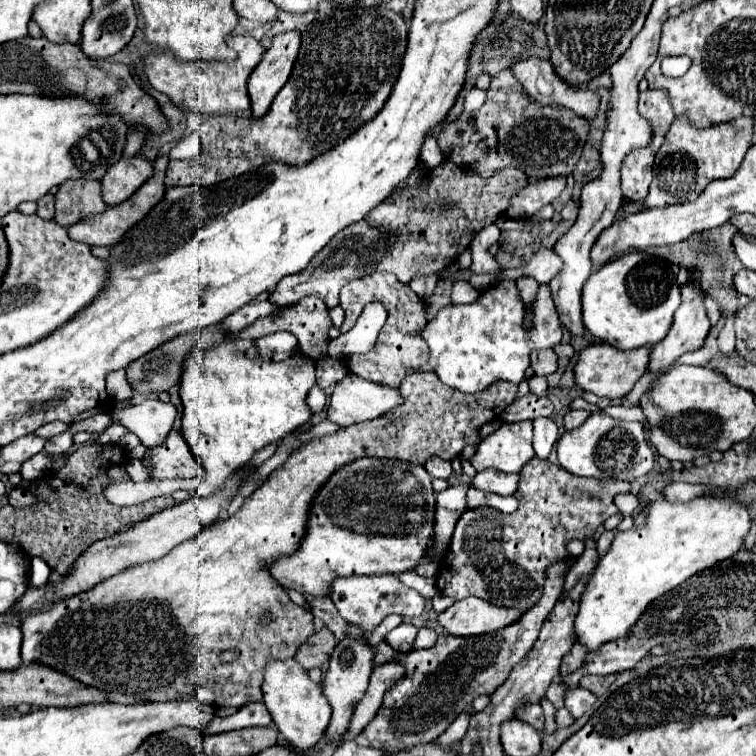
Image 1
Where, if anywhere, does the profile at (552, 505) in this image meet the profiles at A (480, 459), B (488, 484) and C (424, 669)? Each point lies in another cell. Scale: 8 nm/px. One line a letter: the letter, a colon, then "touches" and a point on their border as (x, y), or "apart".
A: touches (526, 464)
B: touches (519, 484)
C: touches (543, 583)

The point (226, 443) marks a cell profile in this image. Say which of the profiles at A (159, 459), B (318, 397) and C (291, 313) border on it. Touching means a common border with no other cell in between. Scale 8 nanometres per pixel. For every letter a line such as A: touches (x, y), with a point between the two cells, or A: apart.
A: touches (193, 454)
B: touches (306, 400)
C: touches (307, 356)

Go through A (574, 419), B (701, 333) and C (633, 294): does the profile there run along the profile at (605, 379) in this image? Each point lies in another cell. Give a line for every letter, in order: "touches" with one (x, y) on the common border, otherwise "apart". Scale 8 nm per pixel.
A: apart
B: touches (649, 360)
C: touches (621, 348)

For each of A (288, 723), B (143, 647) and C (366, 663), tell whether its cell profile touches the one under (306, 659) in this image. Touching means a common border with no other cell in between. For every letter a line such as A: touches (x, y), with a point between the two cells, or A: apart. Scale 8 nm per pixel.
A: touches (300, 665)
B: touches (301, 644)
C: touches (332, 652)

